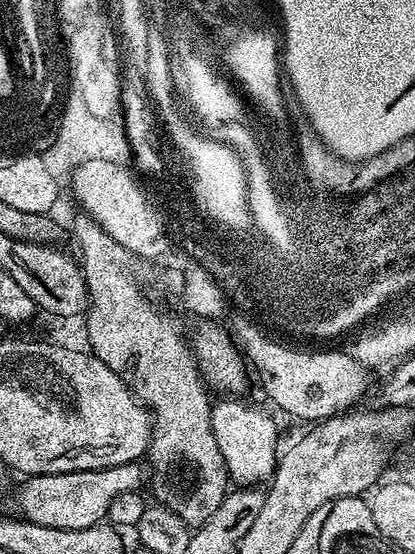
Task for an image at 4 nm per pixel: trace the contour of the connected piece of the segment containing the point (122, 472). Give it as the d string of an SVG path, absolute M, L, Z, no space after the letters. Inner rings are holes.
M127 462L111 466L109 470L79 470L78 472L66 472L65 474L37 474L29 477L28 482L16 494L16 506L21 510L27 521L37 522L46 528L90 528L99 526L107 519L110 504L122 496L122 492L134 492L143 487L146 482L146 470L140 462Z

